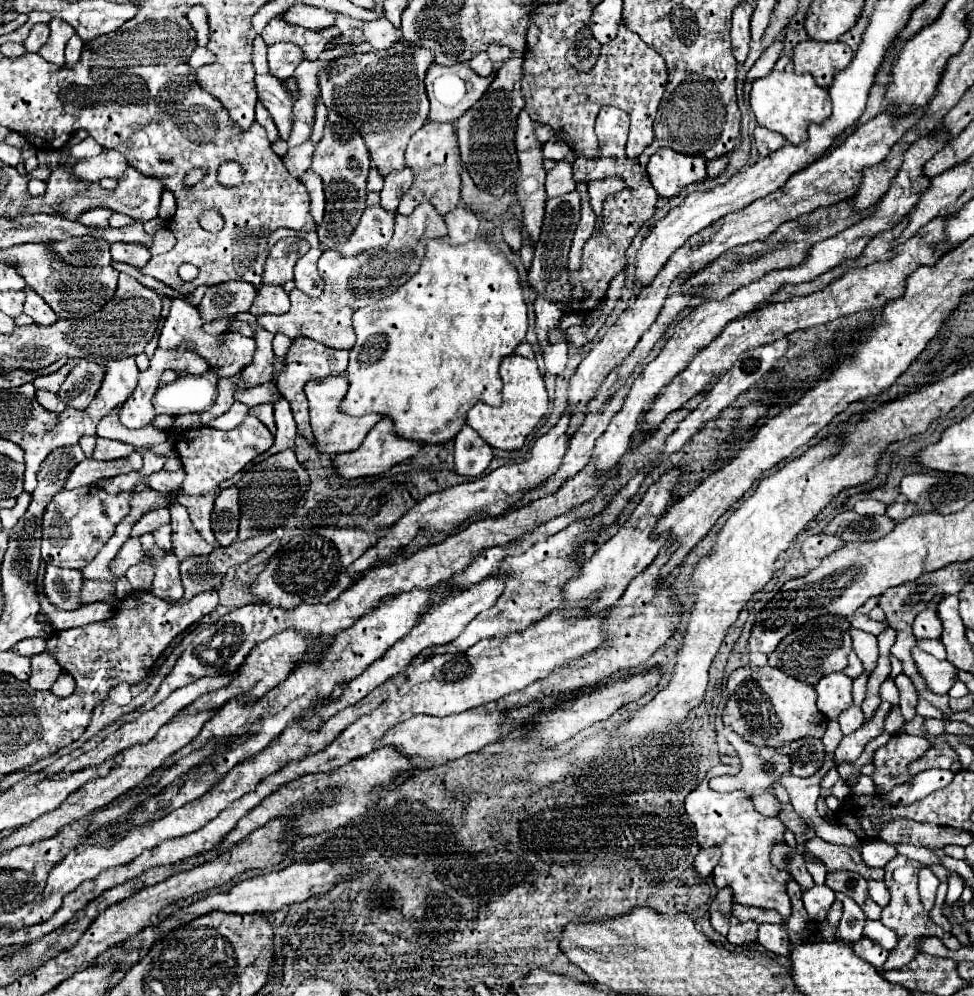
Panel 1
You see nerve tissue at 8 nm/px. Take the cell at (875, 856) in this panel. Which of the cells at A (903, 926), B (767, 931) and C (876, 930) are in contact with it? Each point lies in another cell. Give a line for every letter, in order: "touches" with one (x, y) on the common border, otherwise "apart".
A: touches (890, 860)
B: apart
C: apart

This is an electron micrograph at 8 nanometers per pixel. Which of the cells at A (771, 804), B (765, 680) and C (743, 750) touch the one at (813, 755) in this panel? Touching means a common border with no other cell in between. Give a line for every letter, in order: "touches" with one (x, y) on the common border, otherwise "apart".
A: apart
B: touches (804, 737)
C: touches (790, 762)

